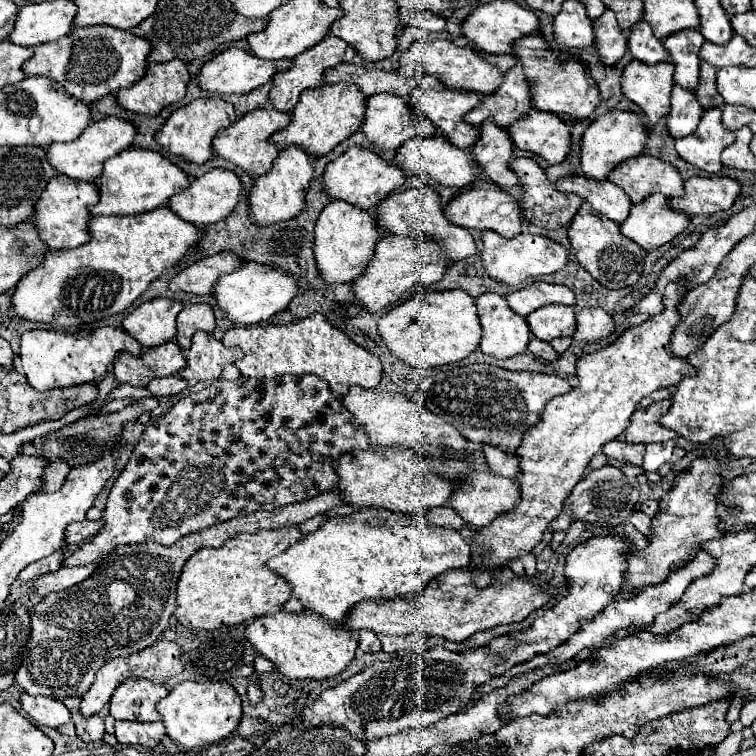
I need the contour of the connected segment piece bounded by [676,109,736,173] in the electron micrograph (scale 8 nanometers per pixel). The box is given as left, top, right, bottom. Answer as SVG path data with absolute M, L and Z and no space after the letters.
M706 109L696 133L676 139L676 151L684 161L698 169L716 173L722 167L720 153L734 139L736 135L730 129L724 129L722 109Z

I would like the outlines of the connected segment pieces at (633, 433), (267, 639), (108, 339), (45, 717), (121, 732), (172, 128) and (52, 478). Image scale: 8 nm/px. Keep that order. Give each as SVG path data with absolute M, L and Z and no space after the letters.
M662 399L646 409L638 409L632 415L630 427L624 431L624 435L620 435L620 439L626 439L630 443L652 443L652 441L674 439L676 433L660 425L660 417L670 409L670 405L672 399Z
M280 609L274 615L254 619L246 625L246 637L260 655L270 659L280 673L292 679L326 679L340 673L352 659L358 647L356 633L340 629L340 625L320 617L318 613L288 613Z
M100 327L88 335L32 329L26 331L20 341L20 359L24 375L28 383L38 391L48 391L54 387L72 387L80 383L98 383L120 351L128 351L132 355L142 353L142 345L120 327Z
M22 693L20 697L22 709L38 723L38 725L48 725L58 729L60 725L70 721L70 709L52 697L32 697L28 693Z
M116 721L114 735L122 745L140 745L140 747L156 747L166 735L162 723L132 723L132 721Z
M202 97L196 99L180 109L176 109L164 123L164 127L158 131L156 139L162 147L166 147L170 153L176 153L188 161L194 163L204 163L208 161L214 153L212 153L212 139L218 133L220 127L228 127L232 123L236 123L236 111L234 105L224 101L224 99L212 99L212 97Z
M52 461L46 469L46 485L42 489L42 493L52 493L56 489L60 489L60 485L64 485L64 477L70 473L70 465L68 461Z

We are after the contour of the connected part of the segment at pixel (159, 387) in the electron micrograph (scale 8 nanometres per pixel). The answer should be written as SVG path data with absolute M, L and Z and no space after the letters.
M170 375L170 377L156 377L152 379L146 389L154 395L154 397L170 397L170 395L176 395L180 391L184 391L188 387L188 381L176 377L176 375Z

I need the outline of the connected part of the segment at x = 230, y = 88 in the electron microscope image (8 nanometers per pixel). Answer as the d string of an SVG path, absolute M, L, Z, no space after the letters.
M226 49L222 53L218 53L212 61L208 61L200 73L198 73L198 81L200 87L212 93L250 93L252 89L258 89L262 85L266 85L270 81L270 77L274 77L280 71L288 71L294 65L292 59L280 59L280 61L266 61L266 59L256 59L254 55L242 51L242 49Z

